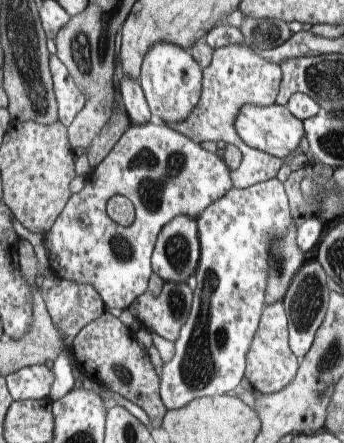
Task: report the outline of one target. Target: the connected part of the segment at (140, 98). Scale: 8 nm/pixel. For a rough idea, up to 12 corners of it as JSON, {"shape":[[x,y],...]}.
{"shape":[[120,76],[132,125],[153,120],[138,80]]}

